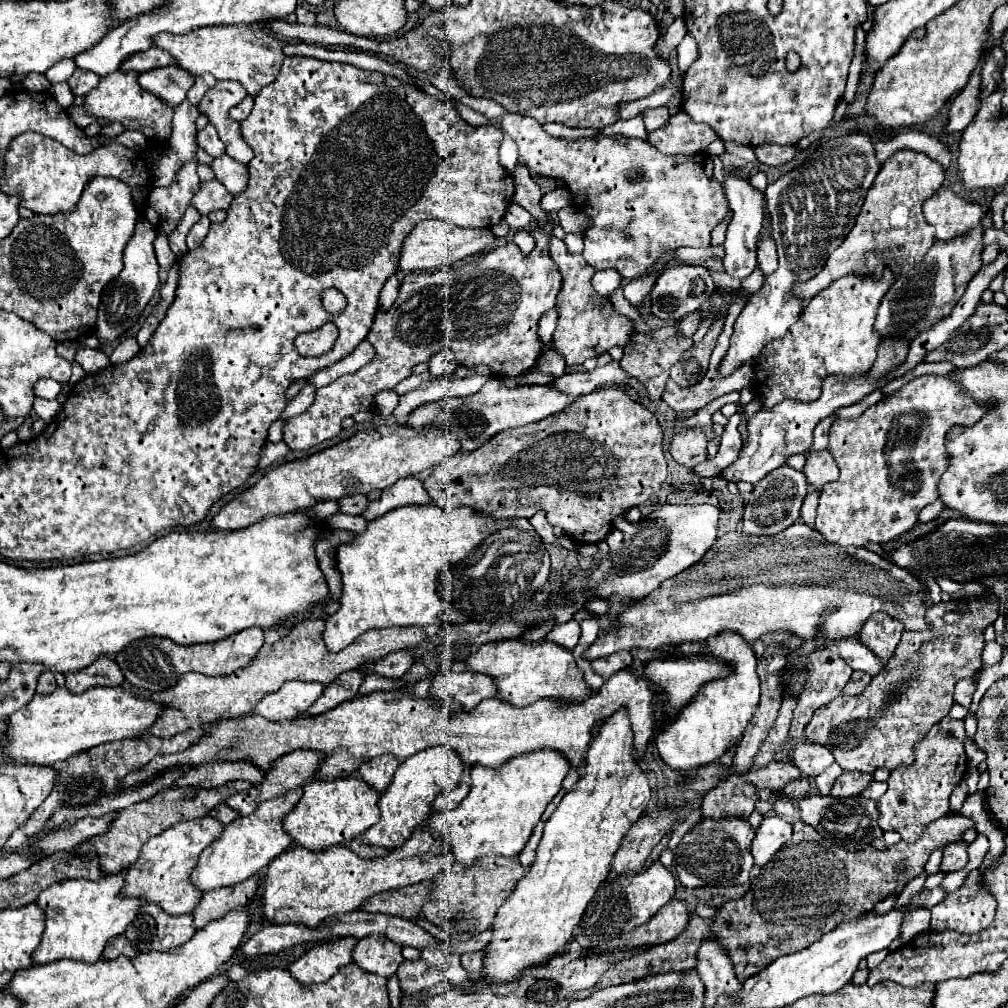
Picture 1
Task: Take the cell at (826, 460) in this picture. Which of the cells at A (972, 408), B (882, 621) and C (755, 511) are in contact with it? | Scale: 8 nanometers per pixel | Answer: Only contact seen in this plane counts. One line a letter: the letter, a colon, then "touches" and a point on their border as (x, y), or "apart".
A: touches (837, 467)
B: apart
C: touches (805, 477)

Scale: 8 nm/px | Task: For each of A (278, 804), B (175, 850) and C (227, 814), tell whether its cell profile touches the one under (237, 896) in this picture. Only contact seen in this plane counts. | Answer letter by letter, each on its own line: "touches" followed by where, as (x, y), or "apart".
A: touches (231, 885)
B: touches (197, 903)
C: apart

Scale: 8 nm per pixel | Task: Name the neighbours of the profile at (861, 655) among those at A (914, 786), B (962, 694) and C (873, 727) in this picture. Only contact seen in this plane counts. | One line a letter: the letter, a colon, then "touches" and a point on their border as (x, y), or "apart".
A: apart
B: apart
C: touches (882, 671)

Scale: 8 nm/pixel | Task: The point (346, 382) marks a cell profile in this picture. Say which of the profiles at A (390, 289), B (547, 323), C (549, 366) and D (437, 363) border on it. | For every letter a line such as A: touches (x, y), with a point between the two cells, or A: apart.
A: touches (394, 301)
B: touches (537, 327)
C: touches (537, 359)
D: touches (441, 349)

